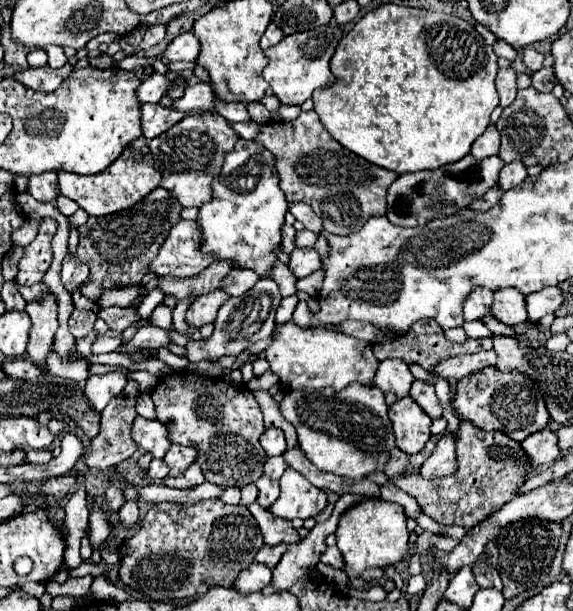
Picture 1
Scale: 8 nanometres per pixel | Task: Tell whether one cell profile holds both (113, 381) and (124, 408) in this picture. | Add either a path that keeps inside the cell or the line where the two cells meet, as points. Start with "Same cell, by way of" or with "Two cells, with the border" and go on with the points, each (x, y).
Two cells, with the border (101, 413), (116, 396), (122, 393), (127, 381)

